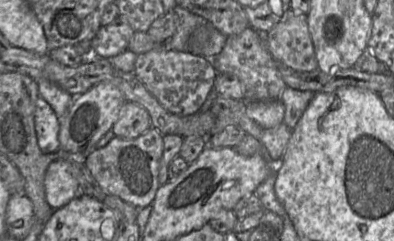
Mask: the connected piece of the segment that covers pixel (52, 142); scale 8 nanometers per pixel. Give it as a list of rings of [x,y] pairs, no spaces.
[[[40,96],[36,101],[34,123],[41,151],[45,154],[57,152],[61,148],[59,142],[60,119],[51,106]]]

